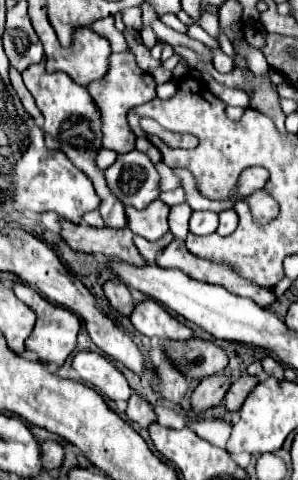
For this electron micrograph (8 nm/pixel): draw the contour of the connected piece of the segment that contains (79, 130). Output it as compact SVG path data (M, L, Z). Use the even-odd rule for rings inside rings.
M43 60L39 64L33 64L31 68L27 68L27 72L23 72L23 82L25 82L27 90L33 94L35 102L45 118L43 130L49 132L61 144L61 150L65 152L65 156L91 178L95 192L101 198L99 212L105 220L105 226L107 228L127 228L127 214L125 214L123 204L119 204L119 200L115 200L115 196L111 196L111 192L103 180L103 172L99 168L95 168L95 162L93 162L95 152L101 148L99 146L101 128L99 128L99 108L95 106L87 88L73 82L71 76L67 76L65 72L47 72Z

